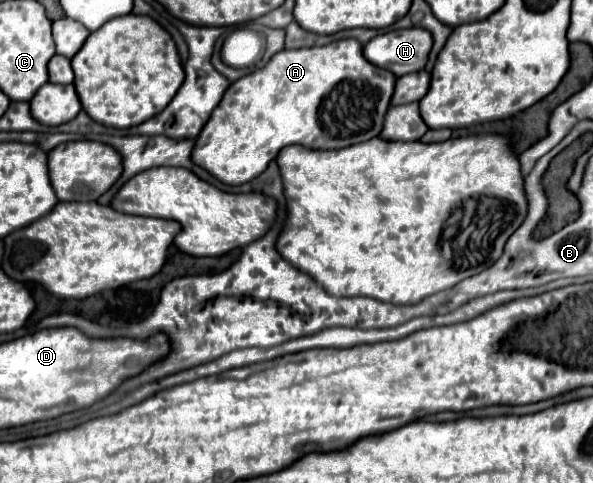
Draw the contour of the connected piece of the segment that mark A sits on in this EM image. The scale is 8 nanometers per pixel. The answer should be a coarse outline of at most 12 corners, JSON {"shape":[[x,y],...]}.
{"shape":[[354,38],[230,84],[192,162],[260,176],[284,146],[376,138],[396,76]]}

